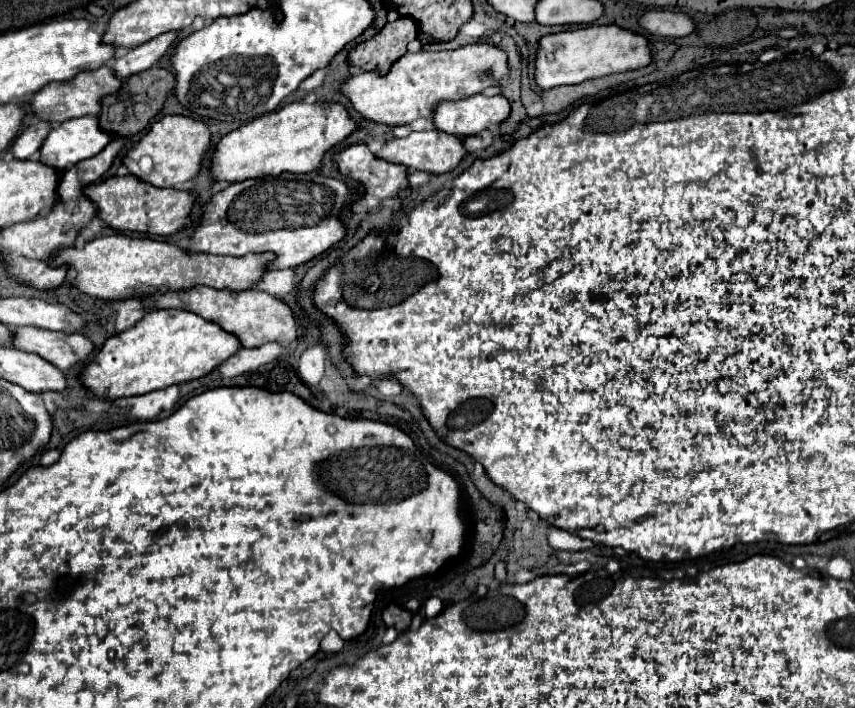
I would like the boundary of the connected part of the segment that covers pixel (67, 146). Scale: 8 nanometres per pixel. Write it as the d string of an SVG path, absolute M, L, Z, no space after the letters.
M85 115L69 119L53 127L41 145L41 163L65 171L83 159L89 159L105 149L117 135L99 127L99 117Z

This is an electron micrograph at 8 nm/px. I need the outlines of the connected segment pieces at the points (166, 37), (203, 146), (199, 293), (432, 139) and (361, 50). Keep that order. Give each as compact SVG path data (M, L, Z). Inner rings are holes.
M169 31L159 35L157 39L151 39L149 43L143 43L139 47L135 47L133 51L129 51L125 57L119 57L111 63L113 71L117 73L117 77L127 79L129 75L141 73L151 69L159 59L165 57L165 53L175 45L175 39L179 37L177 31Z
M165 115L161 121L153 123L149 133L139 143L135 143L127 151L123 163L129 167L133 175L137 175L143 181L149 181L155 187L175 187L199 175L209 147L211 147L211 131L207 123L185 115ZM148 167L153 168L149 175L145 172Z
M195 287L181 295L155 295L153 299L141 299L143 305L155 305L157 309L185 309L193 311L209 321L219 323L225 331L239 337L243 347L261 347L269 341L277 341L279 345L289 345L299 339L299 325L289 309L287 303L257 289L245 291L229 291L229 289L209 289L209 287Z
M439 129L433 131L415 131L405 139L393 139L389 141L381 151L377 151L377 157L389 161L389 163L401 163L405 167L413 167L417 171L429 171L429 173L447 173L453 171L461 159L467 155L467 149L463 145L463 141L455 135L443 133Z
M399 17L397 21L387 23L373 39L357 45L349 53L349 63L357 71L373 71L373 69L379 69L381 73L385 73L385 71L389 71L393 67L393 63L397 59L401 59L407 53L407 45L413 39L417 39L417 33L419 33L419 25L417 25L415 19L411 19L411 17Z

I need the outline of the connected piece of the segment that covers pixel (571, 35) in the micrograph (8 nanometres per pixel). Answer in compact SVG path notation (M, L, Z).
M591 25L591 27L545 35L539 41L539 51L535 61L535 81L541 89L577 85L595 77L643 69L651 65L651 59L653 59L653 51L647 37L623 29L619 25Z

